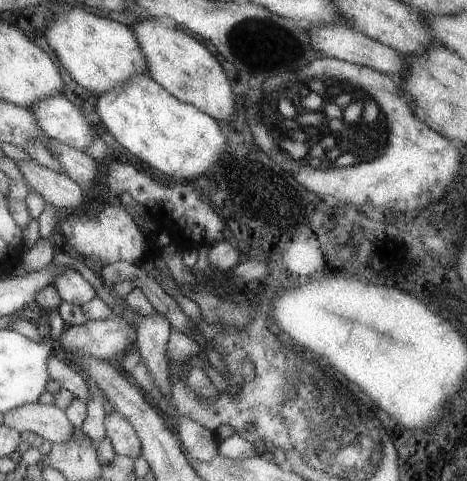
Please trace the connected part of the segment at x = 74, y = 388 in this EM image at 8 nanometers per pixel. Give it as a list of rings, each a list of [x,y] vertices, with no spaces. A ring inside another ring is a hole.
[[[53,350],[46,358],[47,374],[51,379],[57,381],[61,387],[72,392],[78,399],[85,402],[88,399],[88,386],[84,378],[67,360],[60,357]]]

